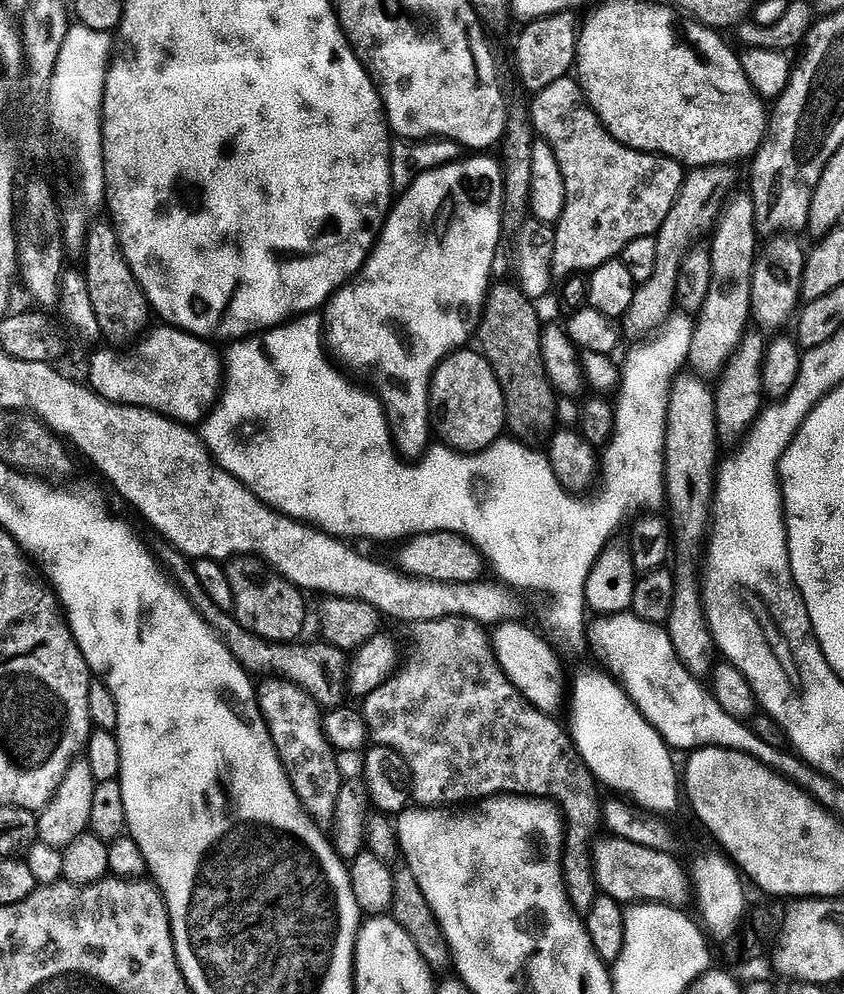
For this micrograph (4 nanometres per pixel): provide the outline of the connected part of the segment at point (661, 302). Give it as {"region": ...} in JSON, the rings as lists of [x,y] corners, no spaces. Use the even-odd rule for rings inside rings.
{"region":[[[717,164],[709,168],[693,168],[685,175],[678,198],[670,214],[666,214],[666,222],[662,222],[660,231],[655,235],[658,260],[654,266],[654,274],[650,274],[648,281],[637,287],[634,302],[630,302],[630,310],[622,317],[624,336],[626,334],[648,338],[668,323],[677,303],[676,283],[680,264],[685,256],[701,243],[699,240],[704,235],[705,239],[715,229],[726,201],[737,187],[735,174],[728,170],[730,170],[728,164]]]}

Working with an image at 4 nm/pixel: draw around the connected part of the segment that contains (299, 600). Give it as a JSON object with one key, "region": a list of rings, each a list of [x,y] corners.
{"region":[[[238,556],[227,561],[226,571],[230,590],[234,590],[232,612],[243,628],[269,642],[296,642],[303,637],[300,635],[308,620],[308,608],[304,605],[306,596],[301,589],[254,556]]]}

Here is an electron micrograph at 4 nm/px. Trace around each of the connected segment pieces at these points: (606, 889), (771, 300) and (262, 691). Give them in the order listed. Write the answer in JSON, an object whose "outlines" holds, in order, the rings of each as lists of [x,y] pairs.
{"outlines":[[[[601,839],[592,852],[596,882],[603,895],[619,901],[624,906],[643,902],[664,904],[667,908],[687,909],[688,899],[693,899],[694,889],[686,868],[671,856],[671,851],[659,852],[656,849],[647,849],[646,846],[635,845],[634,842],[607,839]]],[[[781,234],[769,239],[768,244],[759,249],[754,270],[752,313],[751,319],[757,329],[765,333],[776,332],[793,323],[798,309],[802,304],[800,291],[802,290],[802,274],[806,259],[805,249],[800,249],[799,239],[788,234]]],[[[264,678],[258,684],[258,699],[260,701],[260,713],[264,715],[266,726],[270,730],[270,738],[280,755],[282,766],[292,783],[292,789],[296,791],[296,796],[300,800],[300,805],[309,816],[321,826],[328,826],[336,819],[336,803],[342,783],[340,776],[340,764],[338,753],[333,748],[331,742],[326,738],[324,733],[324,717],[320,705],[306,694],[306,690],[291,681],[281,678]]]]}

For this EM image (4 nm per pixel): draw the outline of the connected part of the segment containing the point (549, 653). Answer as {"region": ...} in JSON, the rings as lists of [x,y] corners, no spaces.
{"region":[[[524,622],[501,623],[495,631],[491,633],[492,649],[496,652],[498,662],[502,666],[502,670],[509,682],[539,712],[559,713],[559,708],[563,704],[565,707],[566,704],[566,688],[564,692],[565,669],[562,667],[562,661],[557,656],[551,643],[541,633],[540,637],[534,629],[527,628]]]}

